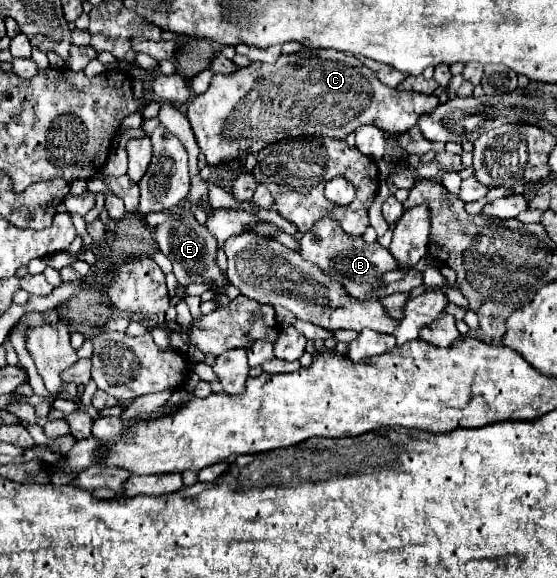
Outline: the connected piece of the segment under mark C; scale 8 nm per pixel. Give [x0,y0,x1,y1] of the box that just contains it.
[187,49,437,165]

